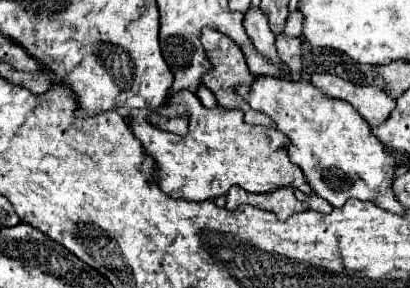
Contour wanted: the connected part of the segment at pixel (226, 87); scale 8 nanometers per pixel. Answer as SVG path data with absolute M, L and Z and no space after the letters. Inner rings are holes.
M202 29L202 45L204 45L204 51L206 51L206 57L210 61L210 69L202 75L202 83L214 93L216 101L218 101L218 107L224 107L224 109L236 109L236 105L244 111L244 121L248 125L266 125L266 127L272 127L274 123L270 121L270 117L266 117L264 113L258 113L254 109L250 109L250 105L238 95L234 93L234 87L236 85L250 85L254 81L254 75L250 73L248 65L246 65L246 59L244 59L244 53L242 49L230 41L230 37L226 37L224 33L220 31L214 31L214 29Z

